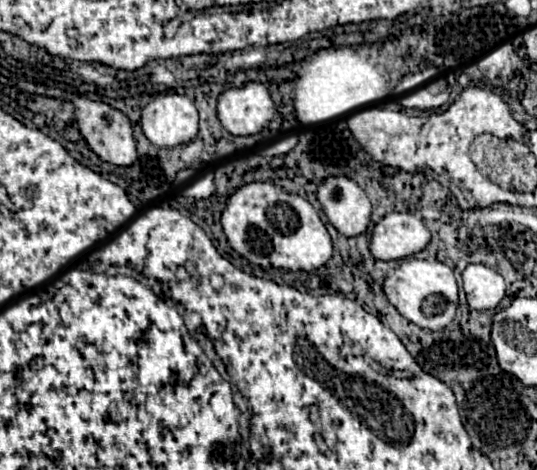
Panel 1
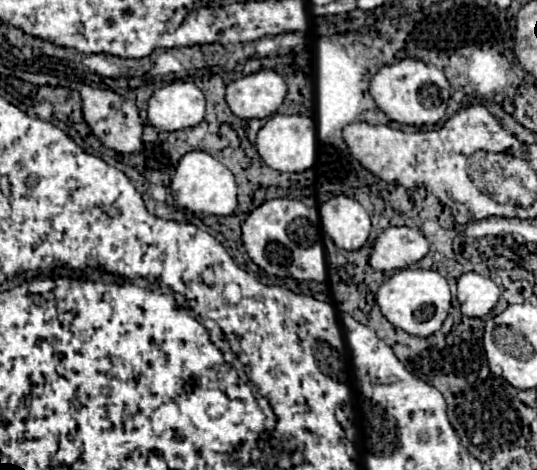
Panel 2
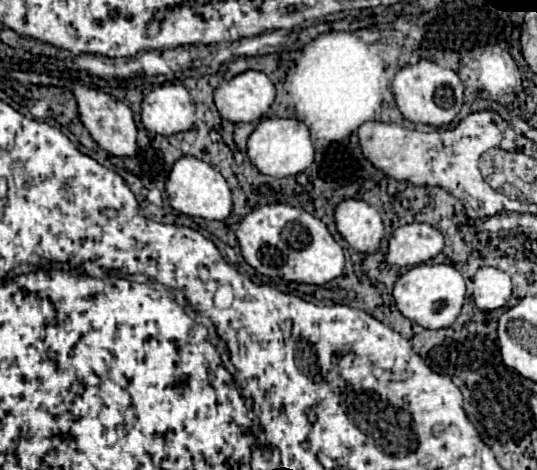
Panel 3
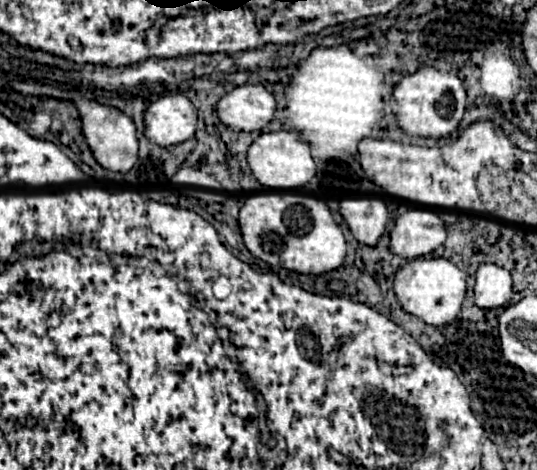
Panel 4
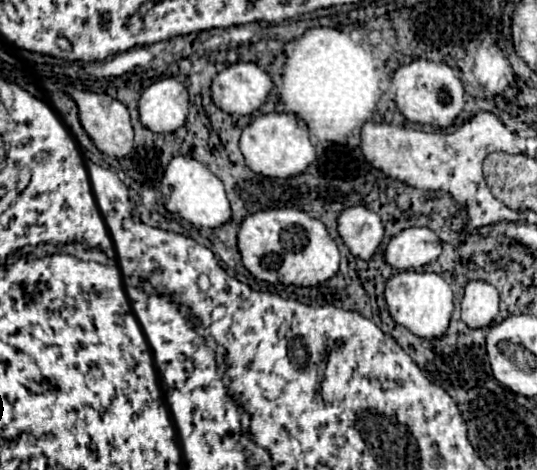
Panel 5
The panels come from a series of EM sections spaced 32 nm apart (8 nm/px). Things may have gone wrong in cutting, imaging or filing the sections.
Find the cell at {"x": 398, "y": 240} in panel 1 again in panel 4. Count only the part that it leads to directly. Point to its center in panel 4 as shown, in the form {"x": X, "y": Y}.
{"x": 415, "y": 234}

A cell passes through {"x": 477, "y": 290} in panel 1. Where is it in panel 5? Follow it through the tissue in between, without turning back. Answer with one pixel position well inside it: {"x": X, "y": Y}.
{"x": 480, "y": 303}

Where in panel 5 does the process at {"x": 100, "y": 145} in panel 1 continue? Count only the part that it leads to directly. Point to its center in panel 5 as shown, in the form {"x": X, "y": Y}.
{"x": 108, "y": 124}

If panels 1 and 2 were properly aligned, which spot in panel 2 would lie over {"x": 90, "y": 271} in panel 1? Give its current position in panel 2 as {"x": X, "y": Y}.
{"x": 102, "y": 287}

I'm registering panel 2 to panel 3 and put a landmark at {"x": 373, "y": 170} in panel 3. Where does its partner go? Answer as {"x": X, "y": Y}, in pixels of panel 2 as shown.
{"x": 363, "y": 171}

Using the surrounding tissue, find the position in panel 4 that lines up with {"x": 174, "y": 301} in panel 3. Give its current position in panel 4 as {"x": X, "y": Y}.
{"x": 173, "y": 290}

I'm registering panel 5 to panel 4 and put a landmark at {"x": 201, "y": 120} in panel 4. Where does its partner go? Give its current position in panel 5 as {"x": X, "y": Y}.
{"x": 190, "y": 104}

